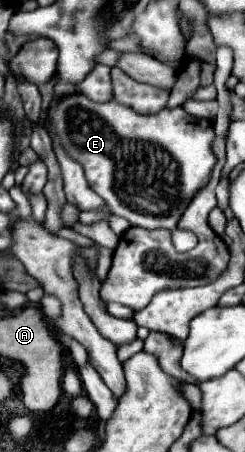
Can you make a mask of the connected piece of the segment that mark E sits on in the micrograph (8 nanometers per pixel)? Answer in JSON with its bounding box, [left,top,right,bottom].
[50,94,216,230]

